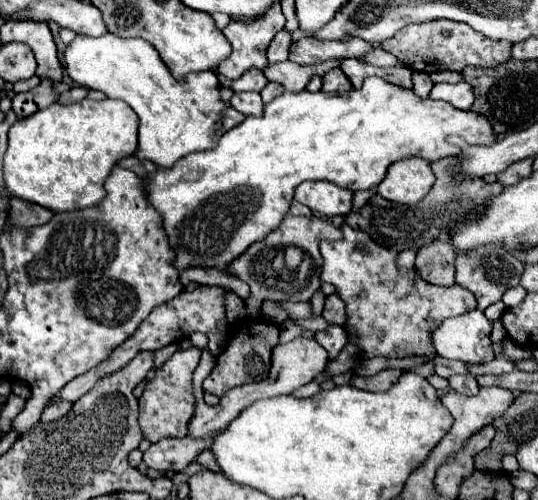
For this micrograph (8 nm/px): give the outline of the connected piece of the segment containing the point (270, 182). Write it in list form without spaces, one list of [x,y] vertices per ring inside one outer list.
[[[368,77],[362,85],[362,89],[352,89],[348,93],[324,93],[324,91],[318,91],[318,93],[310,93],[310,91],[300,91],[300,93],[290,93],[286,91],[284,95],[276,97],[272,103],[268,103],[264,107],[264,115],[262,117],[246,117],[240,125],[232,127],[230,131],[226,131],[224,135],[218,137],[218,143],[214,149],[208,149],[208,151],[200,151],[200,153],[190,153],[188,157],[182,157],[174,167],[170,169],[158,169],[156,173],[150,173],[146,177],[146,199],[150,205],[154,205],[154,209],[160,213],[162,217],[162,225],[164,225],[164,231],[168,235],[168,241],[170,241],[170,247],[174,251],[174,267],[182,273],[190,267],[218,267],[218,269],[224,269],[226,265],[230,265],[240,253],[244,253],[254,241],[260,241],[268,235],[268,231],[276,229],[280,225],[280,219],[288,213],[288,207],[290,207],[290,201],[294,199],[294,189],[302,183],[302,181],[332,181],[340,187],[346,187],[346,189],[352,189],[352,191],[358,191],[358,189],[370,189],[370,187],[376,187],[384,177],[386,177],[386,171],[388,167],[398,161],[398,159],[404,159],[404,157],[424,157],[428,161],[436,161],[436,159],[442,159],[442,157],[458,157],[460,155],[460,147],[450,143],[450,137],[460,137],[466,141],[466,145],[488,145],[494,141],[494,133],[492,133],[492,127],[488,123],[488,119],[484,119],[482,115],[476,115],[472,111],[460,111],[456,107],[452,107],[450,103],[446,101],[432,101],[432,99],[420,99],[416,93],[412,91],[404,91],[402,87],[396,87],[392,83],[386,83],[384,79],[378,79],[378,77]]]

